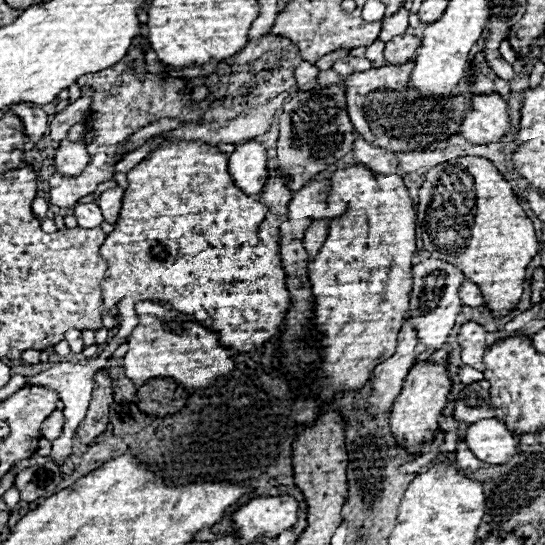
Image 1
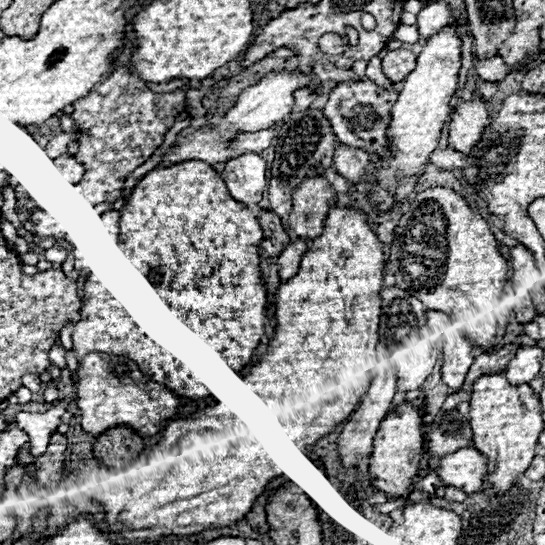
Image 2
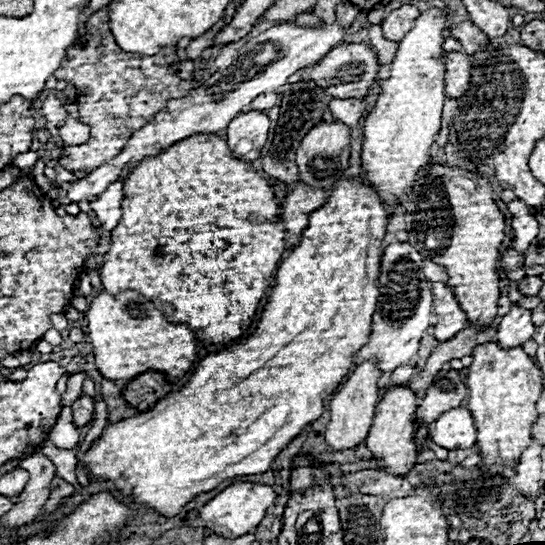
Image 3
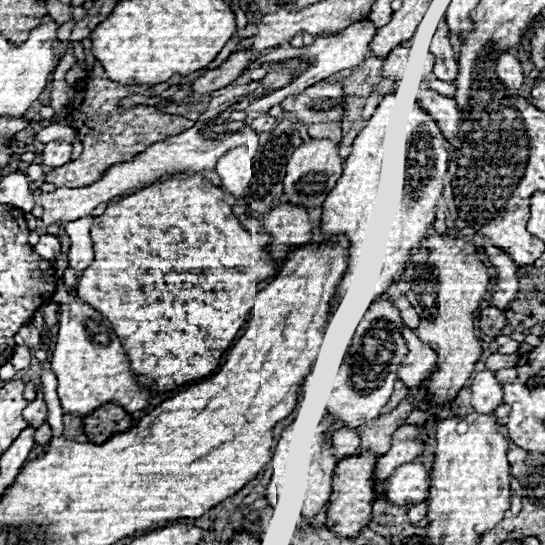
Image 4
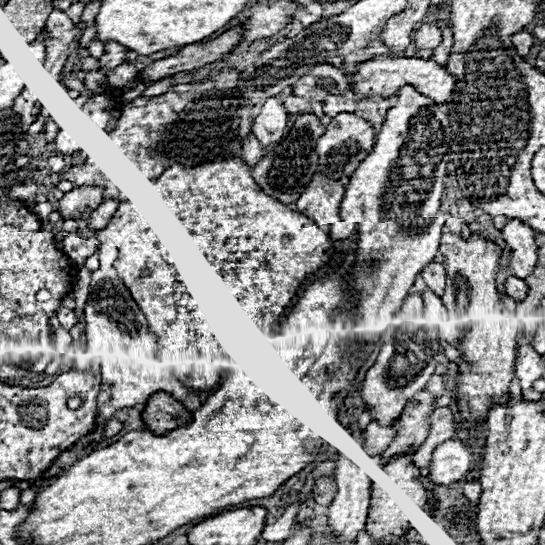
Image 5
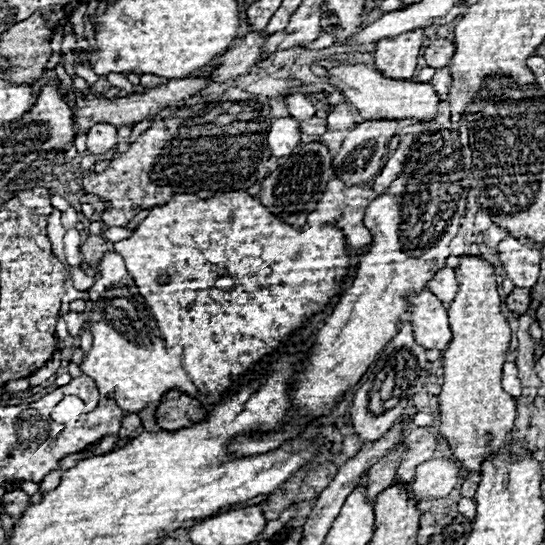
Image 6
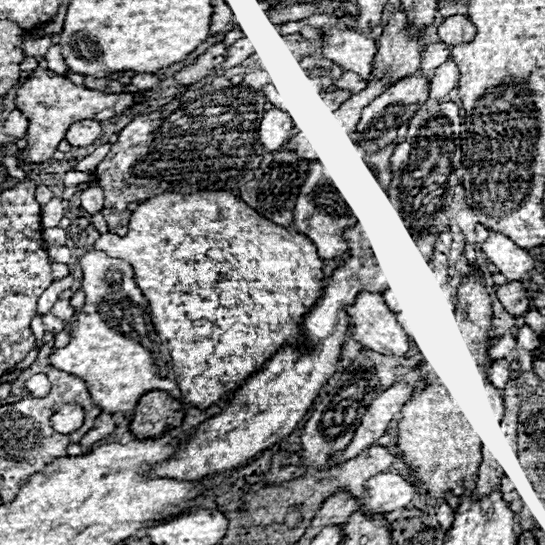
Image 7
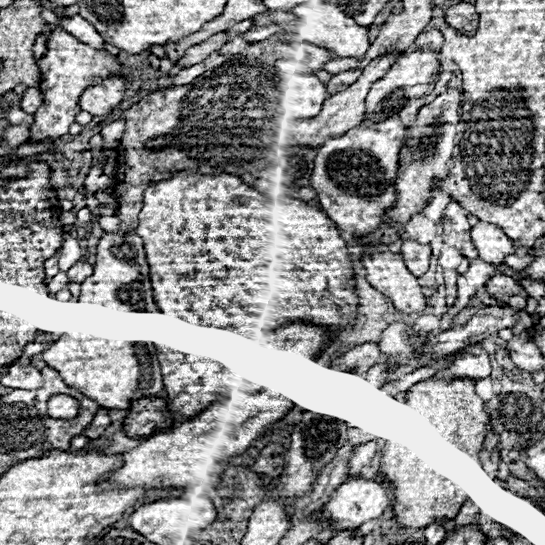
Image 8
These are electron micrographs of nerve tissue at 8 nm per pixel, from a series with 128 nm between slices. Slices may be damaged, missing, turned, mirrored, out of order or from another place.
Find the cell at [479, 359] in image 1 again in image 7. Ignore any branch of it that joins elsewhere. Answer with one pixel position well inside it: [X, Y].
[374, 327]

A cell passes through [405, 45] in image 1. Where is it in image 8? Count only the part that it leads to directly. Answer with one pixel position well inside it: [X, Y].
[462, 16]

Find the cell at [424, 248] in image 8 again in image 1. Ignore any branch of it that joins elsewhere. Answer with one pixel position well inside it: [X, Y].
[471, 296]

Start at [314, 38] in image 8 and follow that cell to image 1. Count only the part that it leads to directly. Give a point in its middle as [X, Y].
[488, 124]

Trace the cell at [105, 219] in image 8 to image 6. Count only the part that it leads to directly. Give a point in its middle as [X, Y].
[296, 266]

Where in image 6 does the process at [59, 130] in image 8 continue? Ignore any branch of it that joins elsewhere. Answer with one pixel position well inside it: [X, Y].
[94, 109]

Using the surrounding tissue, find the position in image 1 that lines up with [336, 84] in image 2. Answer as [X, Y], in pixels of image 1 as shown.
[341, 69]

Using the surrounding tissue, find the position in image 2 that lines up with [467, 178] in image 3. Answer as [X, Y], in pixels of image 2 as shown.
[463, 224]

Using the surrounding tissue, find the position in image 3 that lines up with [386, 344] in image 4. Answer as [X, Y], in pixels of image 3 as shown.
[403, 301]

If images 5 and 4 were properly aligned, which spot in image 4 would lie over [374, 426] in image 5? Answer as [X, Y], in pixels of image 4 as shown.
[320, 449]

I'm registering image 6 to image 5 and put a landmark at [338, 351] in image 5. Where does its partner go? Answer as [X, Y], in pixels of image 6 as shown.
[329, 367]

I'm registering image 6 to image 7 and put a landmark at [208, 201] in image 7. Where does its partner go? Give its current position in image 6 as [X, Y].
[221, 208]

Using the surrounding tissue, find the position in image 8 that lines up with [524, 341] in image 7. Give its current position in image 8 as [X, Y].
[510, 333]

